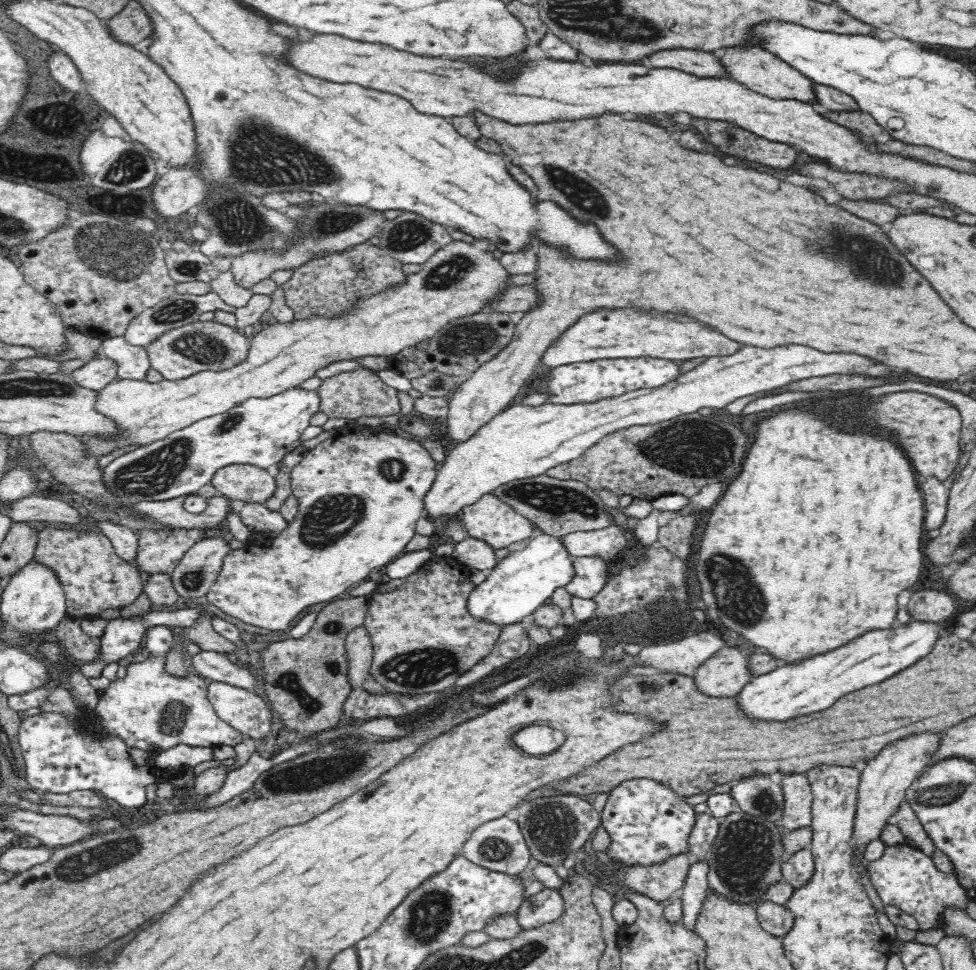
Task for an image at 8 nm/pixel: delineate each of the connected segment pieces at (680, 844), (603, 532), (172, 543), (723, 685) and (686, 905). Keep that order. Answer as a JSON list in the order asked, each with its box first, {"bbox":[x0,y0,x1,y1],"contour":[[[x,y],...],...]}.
[{"bbox":[601,778,696,866],"contour":[[[647,778],[621,782],[609,794],[610,798],[601,813],[601,825],[612,839],[608,856],[624,864],[648,866],[660,864],[678,852],[688,853],[687,840],[696,813],[684,802],[684,797]]]},{"bbox":[561,527,629,565],"contour":[[[616,527],[570,533],[563,536],[561,540],[572,557],[600,557],[607,561],[607,565],[617,554],[625,552],[629,542],[624,529]]]},{"bbox":[138,530,209,575],"contour":[[[144,530],[138,538],[138,563],[149,575],[172,574],[182,556],[200,540],[206,538],[209,530],[170,530],[152,532]]]},{"bbox":[693,647,754,696],"contour":[[[724,647],[714,656],[708,658],[697,670],[693,678],[698,690],[708,696],[736,696],[754,678],[749,663],[750,657],[746,656],[744,647]]]},{"bbox":[679,860,709,932],"contour":[[[693,860],[679,896],[683,902],[682,927],[692,932],[696,930],[697,918],[700,914],[702,900],[704,900],[704,892],[709,886],[708,870],[709,865],[706,865],[706,862]]]}]

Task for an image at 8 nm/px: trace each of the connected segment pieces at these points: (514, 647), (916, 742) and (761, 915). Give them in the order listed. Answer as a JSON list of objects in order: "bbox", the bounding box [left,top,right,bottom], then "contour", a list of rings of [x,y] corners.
[{"bbox":[484,622,533,668],"contour":[[[512,622],[503,626],[496,650],[484,660],[486,664],[492,664],[494,668],[500,668],[513,660],[524,656],[533,646],[532,638],[521,622]]]},{"bbox":[852,730,942,854],"contour":[[[934,730],[908,734],[884,746],[874,758],[865,761],[861,771],[858,789],[858,804],[854,821],[852,845],[856,854],[864,852],[866,842],[878,839],[888,819],[896,812],[896,808],[905,800],[908,786],[916,780],[921,772],[930,764],[931,758],[940,748],[942,732]]]},{"bbox":[756,898,794,937],"contour":[[[766,898],[756,903],[756,914],[761,927],[775,937],[782,937],[792,930],[794,915],[785,905],[779,905]]]}]

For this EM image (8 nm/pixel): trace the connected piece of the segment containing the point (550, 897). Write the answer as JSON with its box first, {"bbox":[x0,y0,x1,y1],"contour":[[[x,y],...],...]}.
{"bbox":[515,888,564,928],"contour":[[[543,888],[524,899],[515,914],[518,926],[536,928],[558,920],[564,912],[564,901],[556,890]]]}

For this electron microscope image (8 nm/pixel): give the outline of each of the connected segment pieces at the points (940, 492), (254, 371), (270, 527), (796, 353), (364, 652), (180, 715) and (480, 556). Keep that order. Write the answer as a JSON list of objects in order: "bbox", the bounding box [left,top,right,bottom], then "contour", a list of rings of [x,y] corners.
[{"bbox":[920,469,960,530],"contour":[[[960,469],[957,470],[954,476],[944,482],[936,477],[928,477],[928,480],[920,485],[926,511],[924,526],[927,530],[938,529],[944,523],[950,488],[952,488],[959,472]]]},{"bbox":[81,241,510,456],"contour":[[[452,241],[435,252],[416,274],[407,275],[403,285],[386,289],[383,293],[371,297],[362,297],[351,313],[346,313],[338,320],[327,320],[314,315],[310,320],[295,320],[290,324],[274,324],[262,332],[255,332],[249,338],[249,353],[247,359],[238,366],[220,372],[200,371],[191,377],[177,381],[160,381],[151,383],[146,380],[122,379],[112,381],[103,388],[97,396],[95,407],[121,428],[121,433],[115,439],[102,439],[92,435],[84,435],[81,441],[94,456],[104,456],[114,448],[130,446],[130,444],[150,444],[166,438],[170,433],[182,430],[199,420],[219,415],[232,407],[242,404],[249,398],[270,398],[285,390],[290,390],[312,378],[316,370],[324,368],[336,360],[352,360],[360,356],[394,356],[416,342],[432,338],[442,326],[459,317],[471,316],[486,311],[486,304],[504,290],[510,273],[504,269],[501,262],[494,258],[492,249],[486,241],[468,243]]]},{"bbox":[239,503,291,534],"contour":[[[245,503],[239,506],[239,518],[252,533],[280,534],[288,528],[291,522],[279,511],[272,511],[266,505]]]},{"bbox":[424,345,872,519],"contour":[[[743,345],[740,350],[728,356],[710,357],[682,373],[677,379],[655,389],[640,389],[620,395],[616,398],[604,399],[593,403],[573,405],[552,405],[544,403],[540,406],[524,406],[512,404],[506,410],[499,412],[490,422],[481,426],[466,442],[461,442],[447,452],[445,461],[437,469],[436,480],[424,498],[425,515],[430,519],[440,516],[459,516],[464,506],[470,506],[484,494],[494,492],[495,488],[510,481],[521,478],[532,478],[545,474],[552,467],[576,460],[587,448],[594,446],[601,438],[612,432],[618,432],[630,426],[652,425],[695,413],[700,408],[724,408],[730,402],[772,388],[818,376],[830,374],[852,374],[852,368],[872,364],[868,358],[852,356],[852,354],[824,354],[820,350],[812,350],[808,346],[784,346],[784,348],[762,348]]]},{"bbox":[345,626,373,690],"contour":[[[363,626],[355,628],[345,640],[348,660],[348,683],[351,690],[362,688],[365,678],[370,675],[373,662],[373,647],[368,631]]]},{"bbox":[94,626,244,757],"contour":[[[153,626],[147,632],[148,657],[143,662],[127,665],[127,674],[123,678],[117,678],[110,682],[106,689],[99,693],[99,702],[94,708],[95,715],[100,718],[100,723],[105,730],[115,732],[128,746],[136,746],[146,750],[155,746],[156,750],[151,757],[158,752],[168,750],[172,746],[188,743],[192,746],[236,746],[240,744],[244,735],[224,722],[213,707],[207,695],[207,685],[199,675],[188,672],[186,676],[172,676],[165,669],[166,658],[173,644],[173,633],[169,627]]]},{"bbox":[452,538,499,572],"contour":[[[477,538],[455,544],[452,557],[470,571],[478,569],[489,572],[499,563],[496,559],[495,549]]]}]

